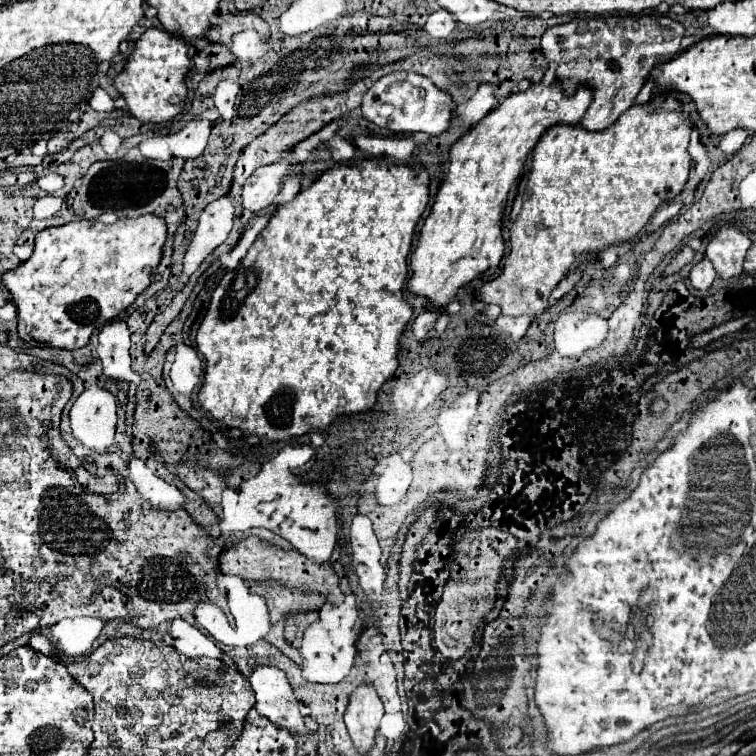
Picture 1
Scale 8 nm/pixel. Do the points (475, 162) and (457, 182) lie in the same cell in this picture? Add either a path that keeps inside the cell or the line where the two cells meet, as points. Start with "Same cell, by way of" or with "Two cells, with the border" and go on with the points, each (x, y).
Same cell, by way of (462, 173)

